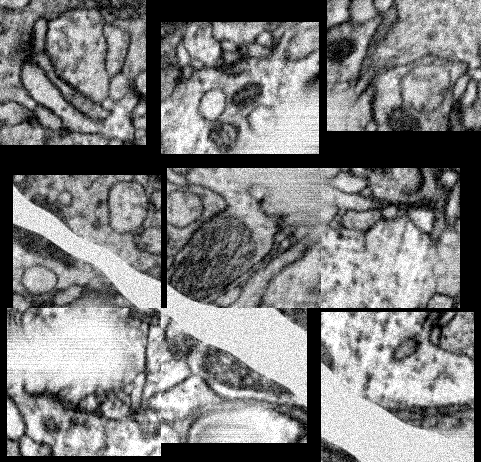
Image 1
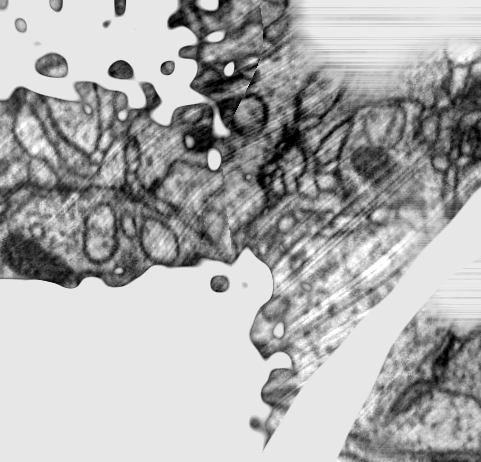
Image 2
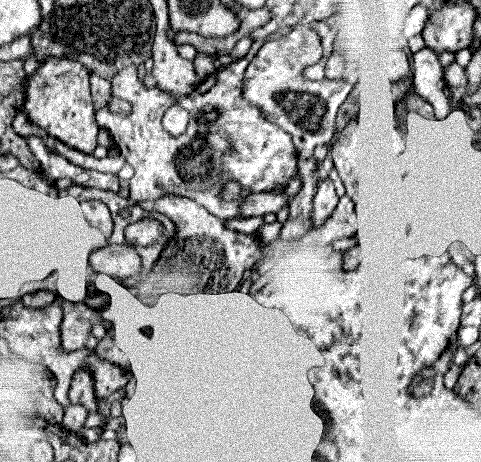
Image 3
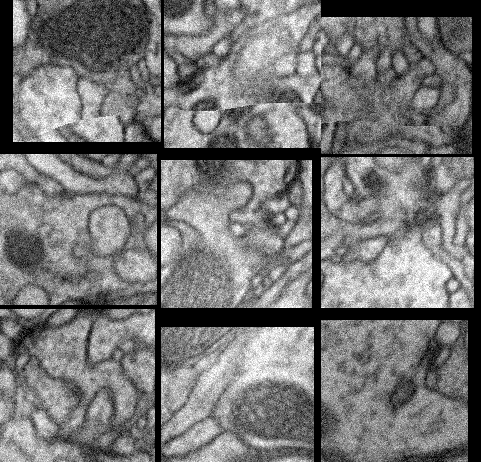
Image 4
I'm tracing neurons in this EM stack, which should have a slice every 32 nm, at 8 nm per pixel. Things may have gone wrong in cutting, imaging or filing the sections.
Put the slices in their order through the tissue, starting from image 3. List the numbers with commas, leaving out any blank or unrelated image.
3, 4, 1, 2

